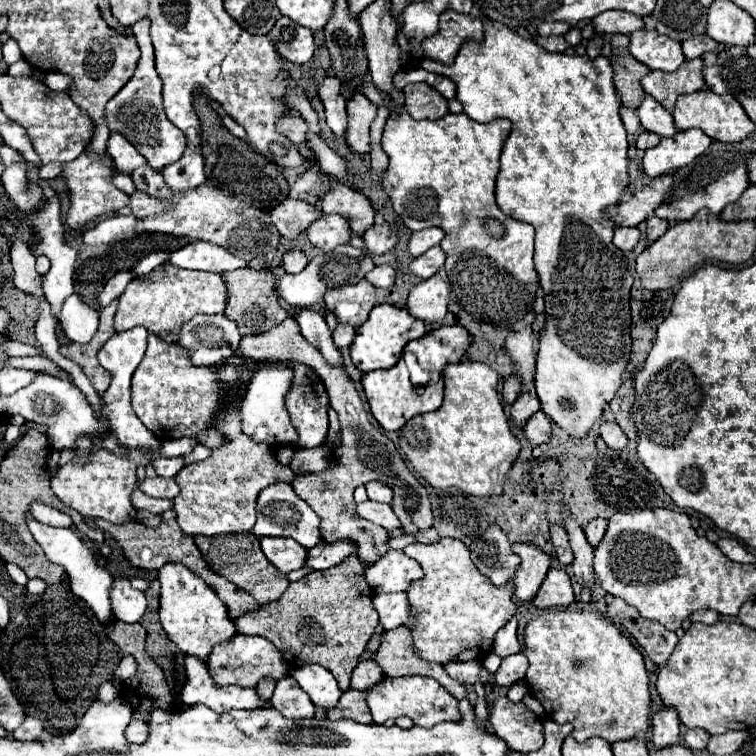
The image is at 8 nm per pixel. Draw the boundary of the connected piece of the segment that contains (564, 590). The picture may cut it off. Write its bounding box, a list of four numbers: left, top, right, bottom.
[533,569,575,609]

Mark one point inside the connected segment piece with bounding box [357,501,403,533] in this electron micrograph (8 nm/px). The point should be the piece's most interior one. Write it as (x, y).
(379, 513)

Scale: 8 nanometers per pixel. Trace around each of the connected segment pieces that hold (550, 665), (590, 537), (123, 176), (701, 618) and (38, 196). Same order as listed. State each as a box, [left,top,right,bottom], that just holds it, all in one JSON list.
[[525,609,651,743],[585,519,607,547],[113,165,135,195],[689,611,721,625],[1,163,43,213]]

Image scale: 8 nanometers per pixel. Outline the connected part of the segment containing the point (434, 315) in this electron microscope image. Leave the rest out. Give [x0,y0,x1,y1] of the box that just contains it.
[407,273,449,323]

